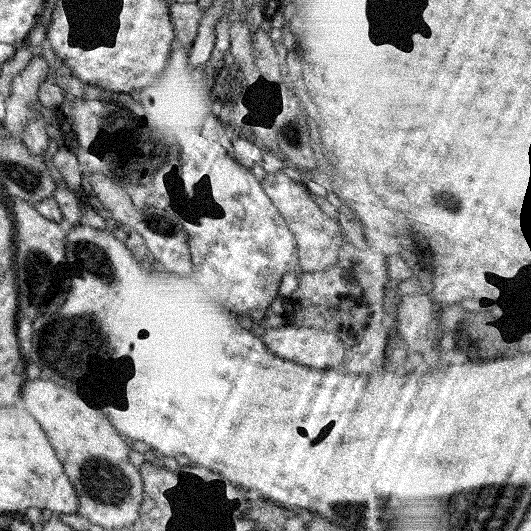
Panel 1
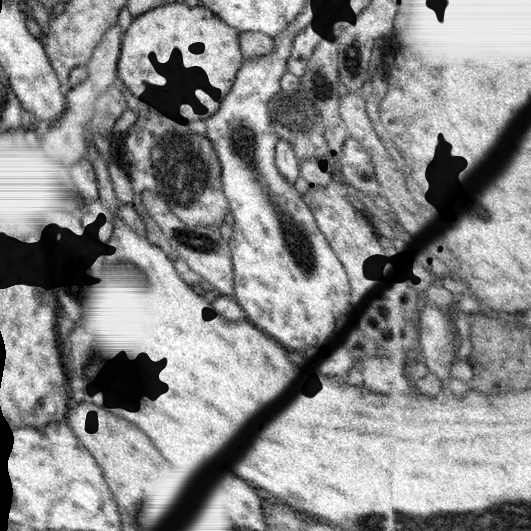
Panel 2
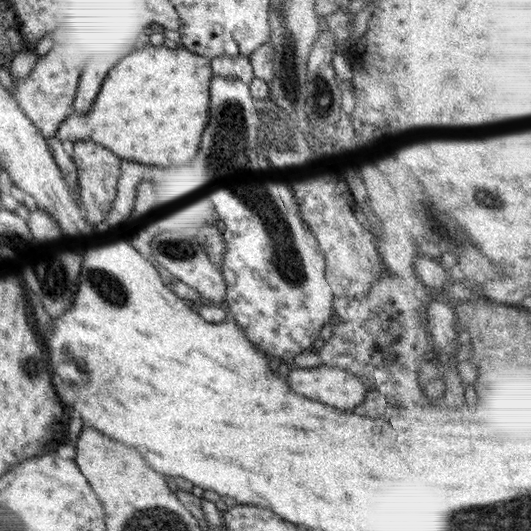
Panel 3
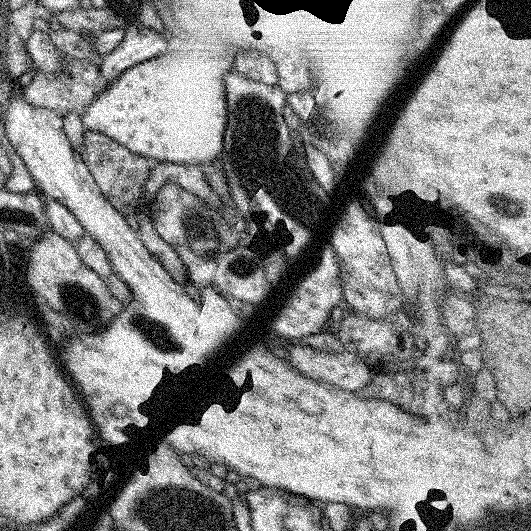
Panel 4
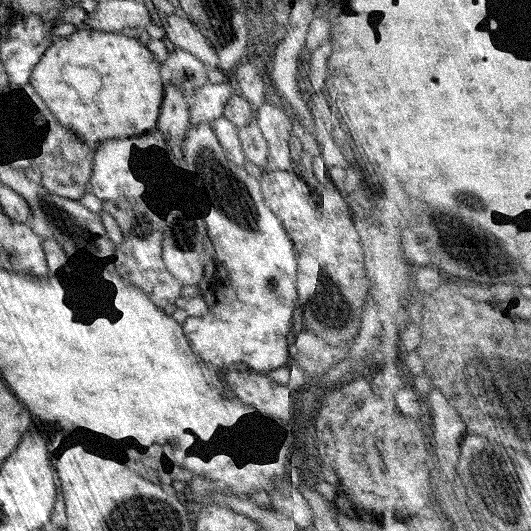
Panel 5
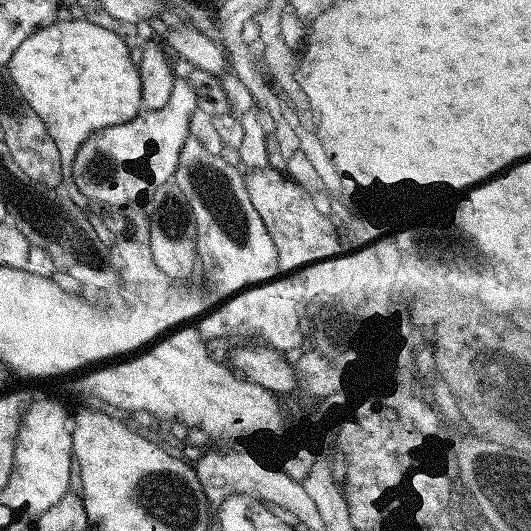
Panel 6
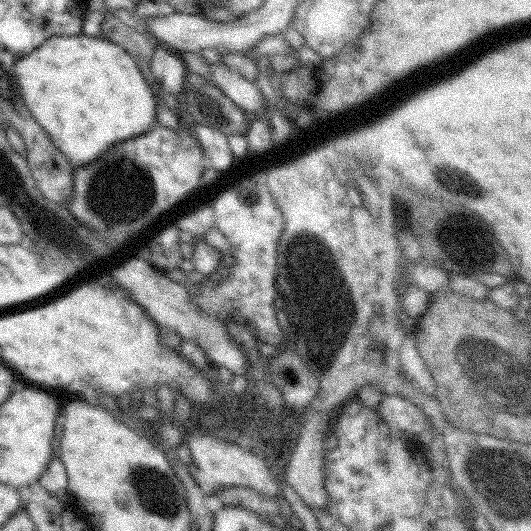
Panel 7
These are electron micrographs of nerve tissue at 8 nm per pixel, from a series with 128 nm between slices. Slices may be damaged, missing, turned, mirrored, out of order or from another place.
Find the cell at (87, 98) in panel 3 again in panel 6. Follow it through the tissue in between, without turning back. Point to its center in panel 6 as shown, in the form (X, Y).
(130, 7)

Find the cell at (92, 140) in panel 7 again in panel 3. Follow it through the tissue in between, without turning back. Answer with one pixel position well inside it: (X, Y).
(155, 103)

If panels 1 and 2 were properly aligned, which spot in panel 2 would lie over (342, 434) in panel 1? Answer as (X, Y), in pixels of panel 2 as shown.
(360, 444)

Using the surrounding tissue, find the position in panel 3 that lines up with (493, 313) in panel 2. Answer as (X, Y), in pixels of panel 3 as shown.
(501, 304)

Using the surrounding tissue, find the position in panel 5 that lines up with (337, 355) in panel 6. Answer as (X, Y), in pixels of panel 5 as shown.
(322, 351)

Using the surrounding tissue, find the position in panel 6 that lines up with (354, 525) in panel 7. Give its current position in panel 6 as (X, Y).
(366, 530)

